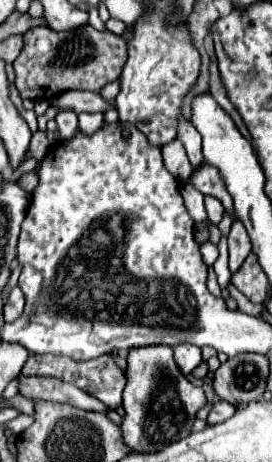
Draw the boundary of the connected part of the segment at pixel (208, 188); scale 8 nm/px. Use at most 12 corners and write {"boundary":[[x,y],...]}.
{"boundary":[[215,167],[191,175],[201,193],[219,199],[237,219],[233,199]]}

